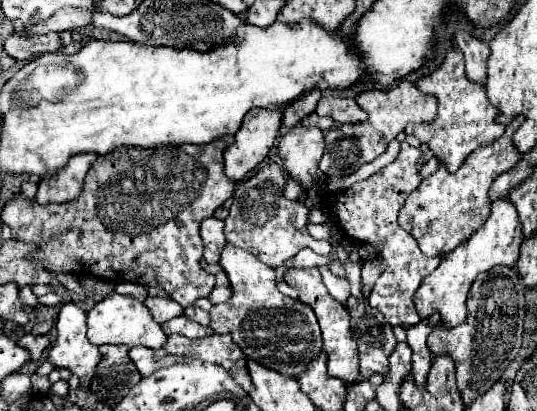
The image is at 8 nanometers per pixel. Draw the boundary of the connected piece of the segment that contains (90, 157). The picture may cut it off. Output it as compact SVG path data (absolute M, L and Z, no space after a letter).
M77 154L69 158L61 174L53 174L53 178L41 178L37 202L39 204L49 204L49 202L63 204L63 202L75 200L81 194L83 178L95 160L97 160L95 154Z

